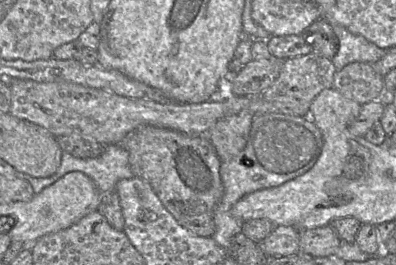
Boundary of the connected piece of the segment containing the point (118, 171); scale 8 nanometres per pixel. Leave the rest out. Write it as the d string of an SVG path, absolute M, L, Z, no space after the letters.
M105 145L100 156L90 159L76 158L63 151L61 165L52 176L46 178L36 178L26 174L18 176L28 181L34 193L38 194L72 171L87 175L102 194L114 192L119 180L135 177L130 168L128 152L120 145Z

